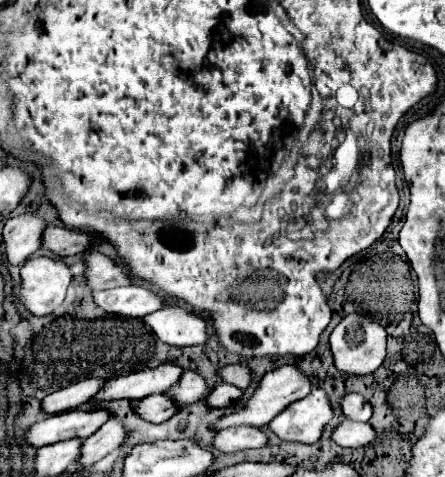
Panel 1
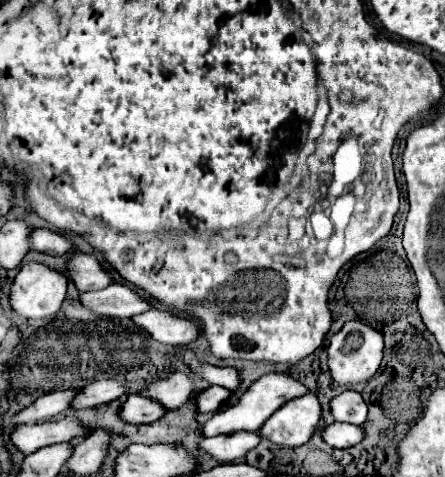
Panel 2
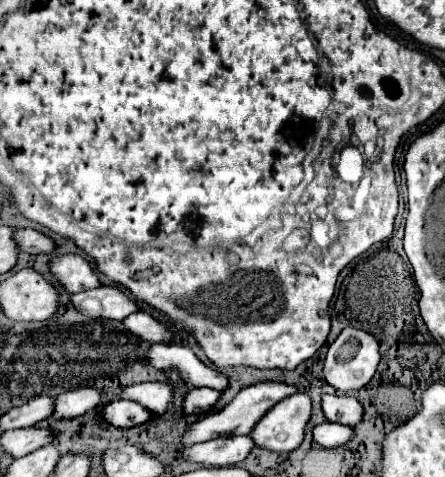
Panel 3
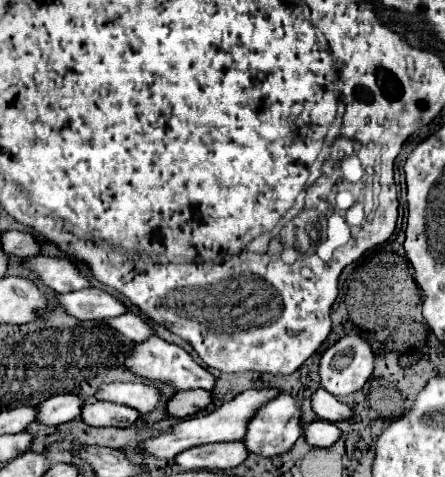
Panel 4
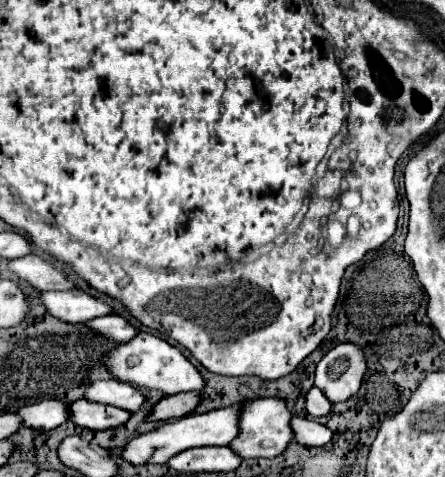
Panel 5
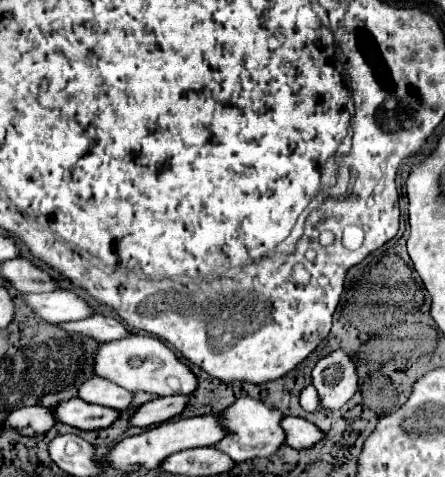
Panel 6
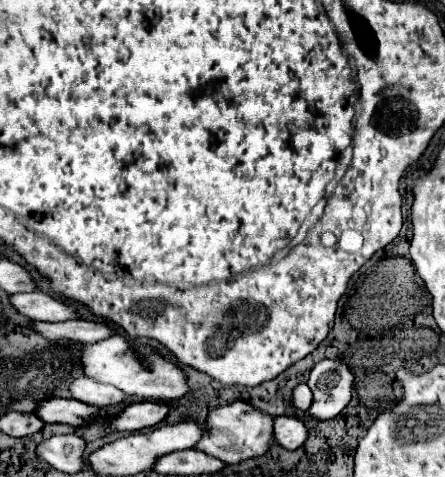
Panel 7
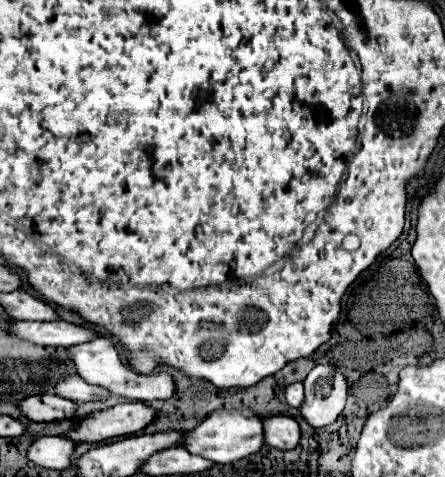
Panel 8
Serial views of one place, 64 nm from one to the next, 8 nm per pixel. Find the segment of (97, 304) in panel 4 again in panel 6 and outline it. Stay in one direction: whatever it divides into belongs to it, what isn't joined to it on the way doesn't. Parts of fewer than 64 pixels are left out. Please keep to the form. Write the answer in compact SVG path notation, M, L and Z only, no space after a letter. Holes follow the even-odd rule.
M56 290L46 294L26 294L24 300L34 308L38 316L52 324L84 320L96 312L84 298L80 298L74 290Z

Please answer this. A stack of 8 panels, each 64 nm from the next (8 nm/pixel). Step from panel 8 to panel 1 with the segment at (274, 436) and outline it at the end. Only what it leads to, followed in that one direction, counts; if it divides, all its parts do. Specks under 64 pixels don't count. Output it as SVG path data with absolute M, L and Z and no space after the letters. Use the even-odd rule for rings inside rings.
M344 420L334 430L332 440L344 448L364 448L364 444L372 444L372 440L376 440L376 430L368 422Z

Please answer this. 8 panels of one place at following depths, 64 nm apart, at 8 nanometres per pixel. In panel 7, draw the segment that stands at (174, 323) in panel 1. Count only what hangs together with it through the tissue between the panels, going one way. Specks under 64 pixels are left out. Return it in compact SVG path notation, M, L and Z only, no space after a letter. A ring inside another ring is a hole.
M66 320L66 322L34 322L32 328L36 332L40 332L42 336L46 336L48 340L74 340L74 342L84 342L84 344L92 344L92 342L100 342L108 336L116 334L116 328L112 328L106 322L92 322L92 320Z

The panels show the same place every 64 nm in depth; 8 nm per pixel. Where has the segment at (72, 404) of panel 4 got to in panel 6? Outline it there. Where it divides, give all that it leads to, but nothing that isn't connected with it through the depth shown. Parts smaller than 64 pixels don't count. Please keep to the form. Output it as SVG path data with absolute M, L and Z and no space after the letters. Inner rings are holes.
M28 406L10 412L4 424L6 428L16 428L26 436L36 436L36 434L46 434L56 424L56 416L52 416L52 408Z

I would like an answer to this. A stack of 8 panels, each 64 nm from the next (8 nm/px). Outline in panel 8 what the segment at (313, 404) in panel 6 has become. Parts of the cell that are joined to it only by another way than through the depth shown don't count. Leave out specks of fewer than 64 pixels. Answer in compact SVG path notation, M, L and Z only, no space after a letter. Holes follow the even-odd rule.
M300 382L290 384L290 386L286 388L286 402L288 402L290 406L294 406L294 408L300 408L300 404L304 402L304 386L302 386Z

